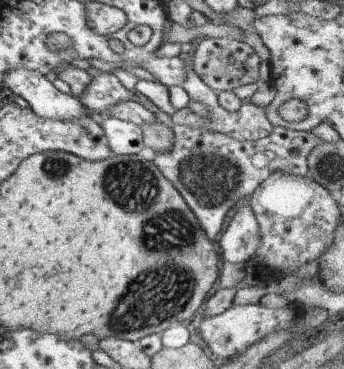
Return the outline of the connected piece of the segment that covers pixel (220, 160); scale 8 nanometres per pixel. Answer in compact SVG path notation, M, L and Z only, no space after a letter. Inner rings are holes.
M196 126L178 127L170 151L156 154L154 163L194 211L206 237L213 241L222 231L226 215L234 204L250 197L272 173L308 176L308 156L320 142L312 132L299 132L282 126L274 126L270 135L254 143L241 142L212 129L198 131Z

